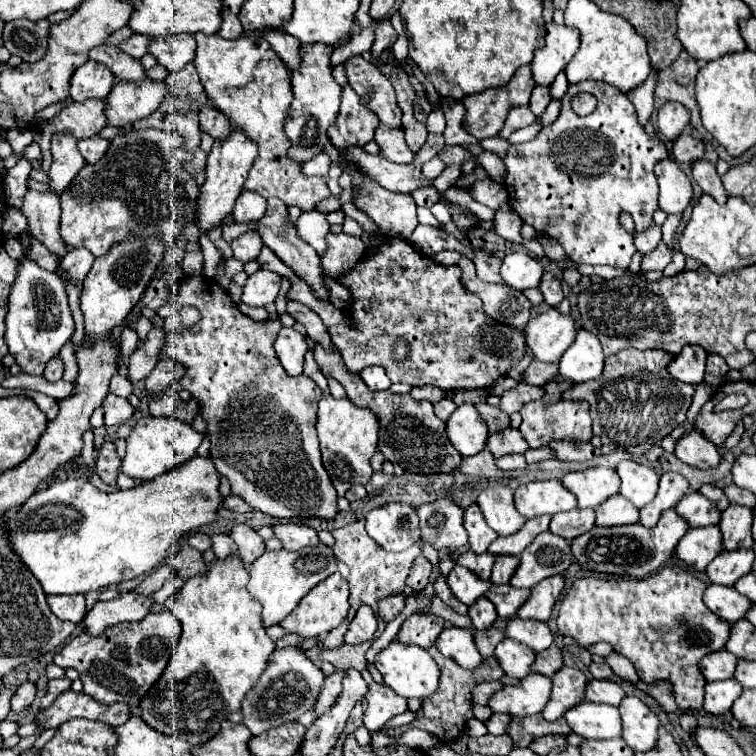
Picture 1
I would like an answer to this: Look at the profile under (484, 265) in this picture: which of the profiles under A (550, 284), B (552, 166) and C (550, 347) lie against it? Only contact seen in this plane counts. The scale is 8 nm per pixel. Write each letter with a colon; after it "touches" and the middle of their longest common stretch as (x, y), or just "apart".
A: apart
B: apart
C: apart

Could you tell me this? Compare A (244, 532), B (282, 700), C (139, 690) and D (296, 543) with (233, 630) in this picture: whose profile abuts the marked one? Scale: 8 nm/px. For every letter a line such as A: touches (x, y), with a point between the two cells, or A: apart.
A: touches (243, 562)
B: touches (258, 680)
C: touches (171, 653)
D: apart

